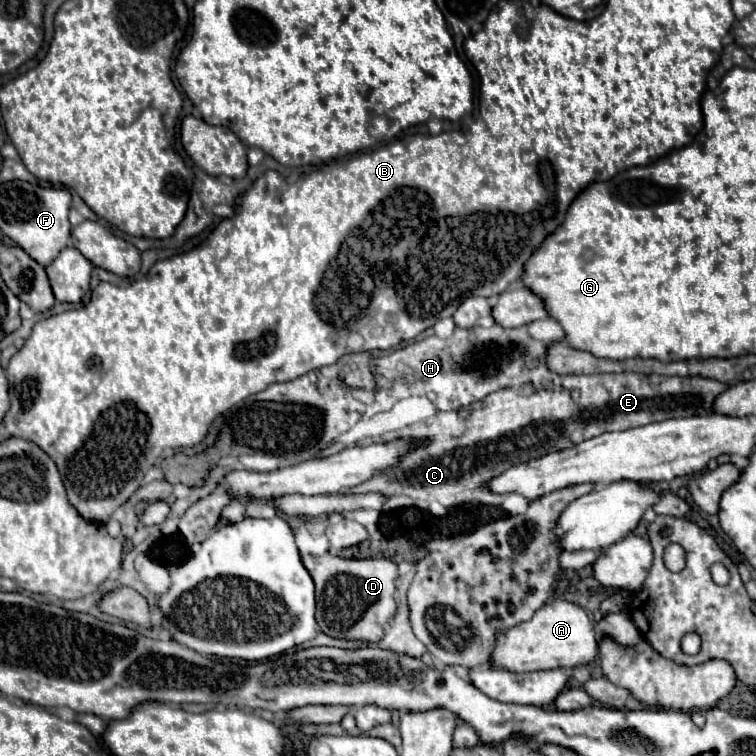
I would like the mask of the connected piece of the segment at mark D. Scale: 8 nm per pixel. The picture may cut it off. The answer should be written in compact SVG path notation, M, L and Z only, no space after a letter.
M330 552L322 556L302 554L302 562L316 584L316 620L322 632L334 638L378 642L396 612L396 564L386 558L340 558Z

